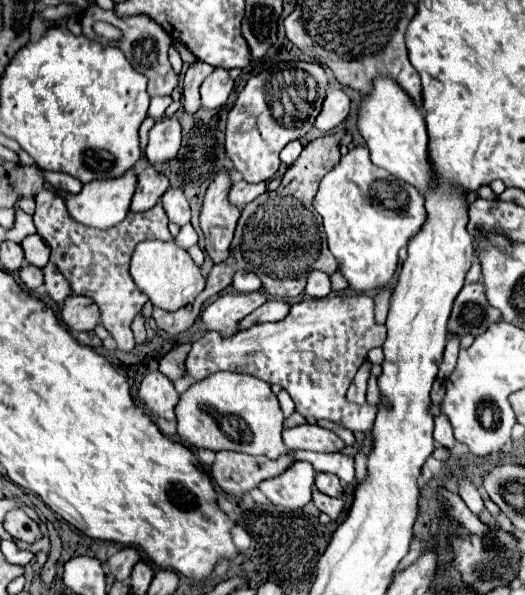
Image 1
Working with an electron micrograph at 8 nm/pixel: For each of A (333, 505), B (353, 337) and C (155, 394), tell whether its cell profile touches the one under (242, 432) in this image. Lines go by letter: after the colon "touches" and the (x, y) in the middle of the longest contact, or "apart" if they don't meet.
A: apart
B: touches (237, 372)
C: touches (174, 407)

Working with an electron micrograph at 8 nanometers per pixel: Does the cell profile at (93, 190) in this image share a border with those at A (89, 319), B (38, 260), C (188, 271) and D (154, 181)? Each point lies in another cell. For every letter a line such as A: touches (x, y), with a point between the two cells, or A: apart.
A: apart
B: apart
C: apart
D: touches (133, 193)

